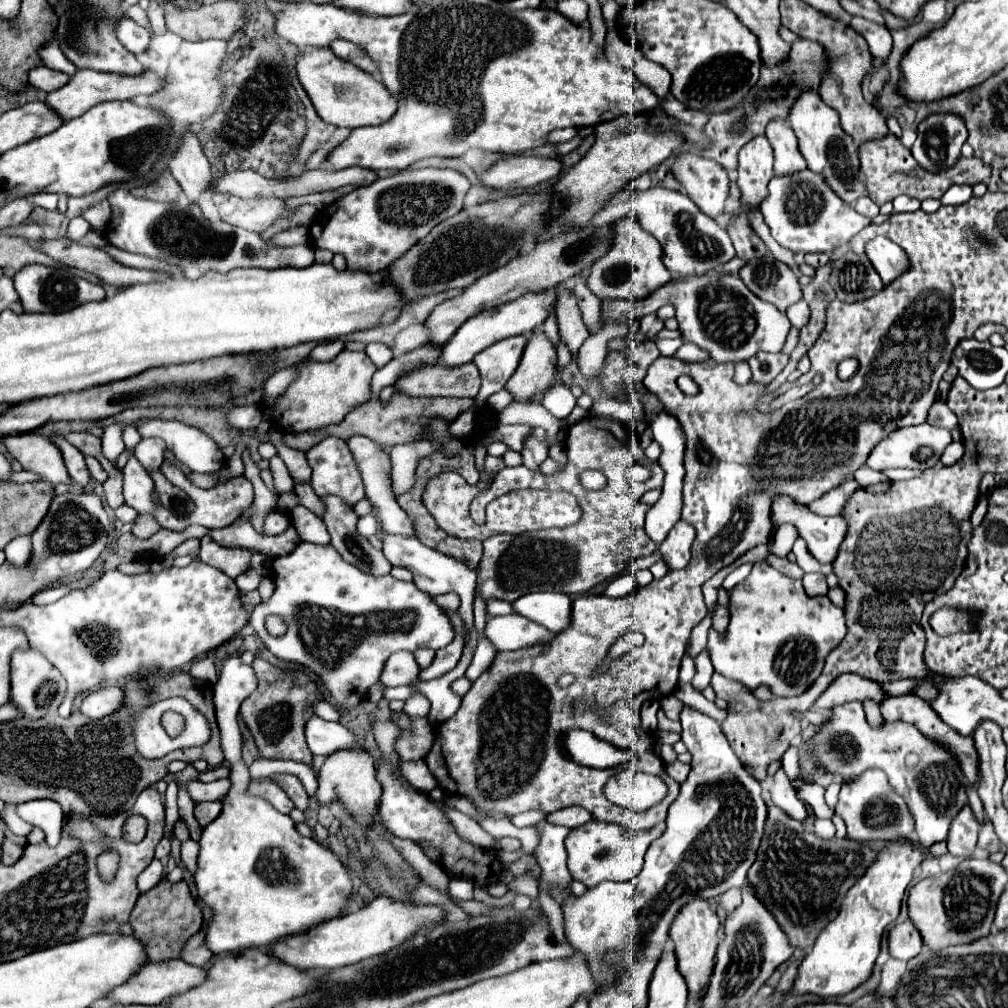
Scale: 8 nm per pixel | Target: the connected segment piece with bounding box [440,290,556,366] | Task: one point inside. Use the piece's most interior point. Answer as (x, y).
(522, 315)

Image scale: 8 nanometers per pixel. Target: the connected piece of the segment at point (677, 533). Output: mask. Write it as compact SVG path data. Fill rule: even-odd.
M680 520L666 540L658 546L658 552L662 554L668 570L682 570L692 558L692 540L694 540L694 528Z

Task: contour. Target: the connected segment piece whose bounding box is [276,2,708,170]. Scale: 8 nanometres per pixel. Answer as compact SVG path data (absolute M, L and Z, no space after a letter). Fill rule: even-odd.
M302 2L302 4L284 4L284 8L280 12L276 12L276 32L280 38L296 44L300 50L308 50L308 48L326 48L330 46L334 40L350 40L354 44L358 44L360 48L364 48L368 52L368 56L378 64L382 82L386 84L386 88L398 98L398 112L384 124L380 126L362 126L362 128L354 128L352 134L348 136L346 142L338 144L326 158L326 162L334 168L334 170L342 170L348 166L362 166L362 168L370 168L370 170L382 170L382 168L398 168L404 170L408 168L412 162L418 162L422 158L432 158L432 156L462 156L466 150L470 148L480 148L480 150L488 150L488 152L500 152L500 154L522 154L526 150L544 146L548 142L548 134L556 128L586 128L586 126L596 126L608 120L614 120L622 114L644 114L650 112L654 108L664 108L670 116L674 116L676 120L690 124L692 128L702 130L706 124L706 114L686 108L686 104L674 100L672 96L666 96L664 100L654 96L654 92L650 92L650 88L646 88L636 76L634 72L628 72L628 68L614 64L606 50L602 46L598 46L592 40L592 32L590 26L580 26L570 22L566 16L562 16L556 10L548 10L548 8L534 8L534 10L522 10L522 12L502 12L502 10L494 10L494 8L486 8L486 6L476 6L470 2L442 2L442 4L428 4L422 8L416 8L412 12L406 14L398 14L398 16L368 16L368 14L358 14L352 10L344 10L344 8L336 8L334 4L326 4L326 6L318 6L312 2Z

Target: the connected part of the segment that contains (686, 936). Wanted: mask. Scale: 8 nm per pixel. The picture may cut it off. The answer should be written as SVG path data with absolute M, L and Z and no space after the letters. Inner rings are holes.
M692 900L690 904L686 904L686 908L682 908L682 912L678 912L678 916L674 918L672 926L670 926L670 940L674 942L674 952L678 958L678 968L682 972L682 976L686 978L688 990L694 998L698 998L712 974L712 966L714 966L714 952L716 952L716 934L720 928L720 920L716 916L716 912L710 908L708 900Z

